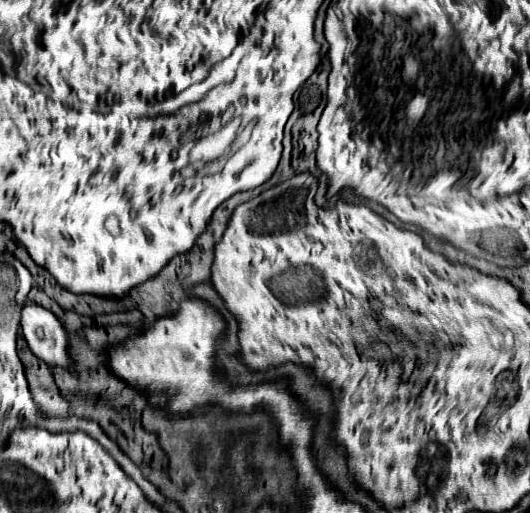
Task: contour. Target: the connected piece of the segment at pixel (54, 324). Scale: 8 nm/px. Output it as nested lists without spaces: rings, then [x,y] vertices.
[[[27,305],[21,315],[23,335],[29,349],[47,365],[69,369],[73,365],[69,357],[69,333],[59,317],[43,305]]]

